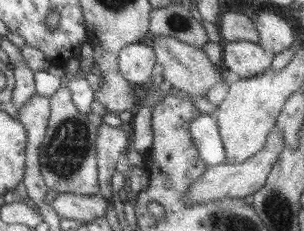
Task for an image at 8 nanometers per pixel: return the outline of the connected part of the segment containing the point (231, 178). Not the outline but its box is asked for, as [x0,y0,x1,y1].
[186,126,284,205]

